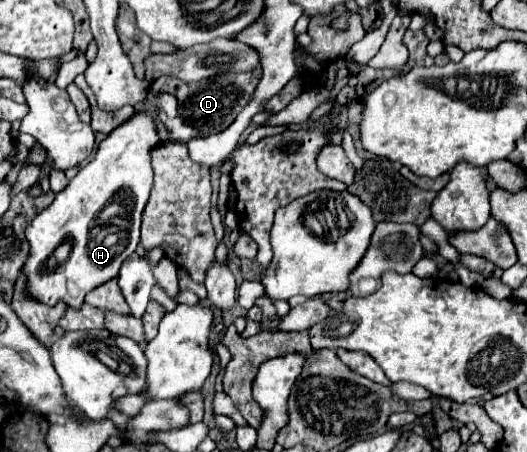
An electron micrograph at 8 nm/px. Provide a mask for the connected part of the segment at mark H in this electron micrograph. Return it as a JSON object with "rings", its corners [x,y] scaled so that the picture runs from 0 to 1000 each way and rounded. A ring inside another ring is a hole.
{"rings":[[[283,206],[271,241],[256,241],[237,272],[214,285],[184,321],[180,347],[157,365],[131,409],[104,431],[104,445],[59,489],[47,511],[59,555],[44,591],[59,657],[85,675],[104,675],[108,662],[120,662],[127,675],[150,679],[161,648],[222,613],[230,582],[260,551],[268,471],[290,414],[287,334],[306,316],[294,272],[306,246],[313,254],[336,254],[336,219],[324,206]],[[127,529],[139,538],[131,573],[93,595],[89,582],[104,546]]]}

